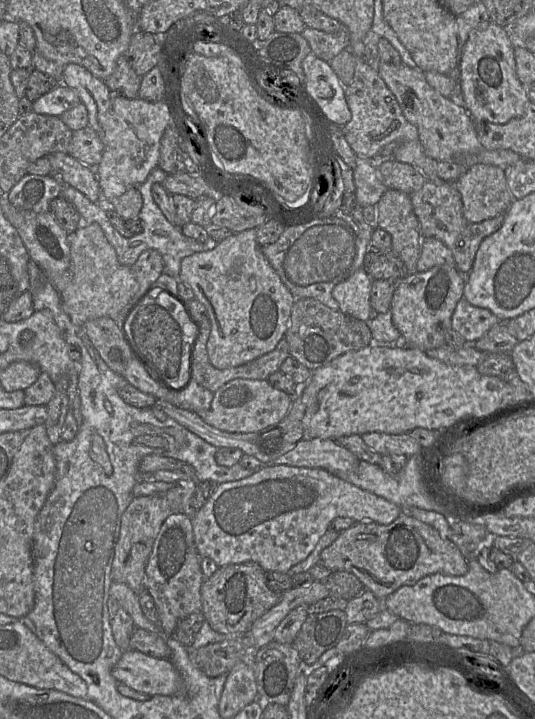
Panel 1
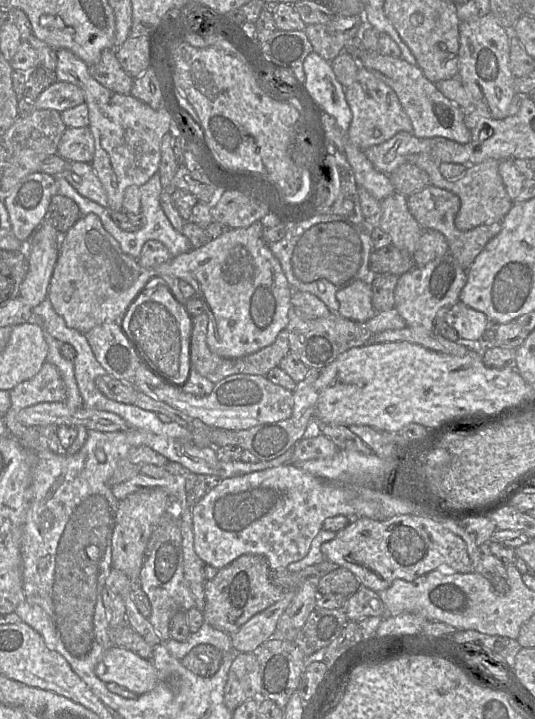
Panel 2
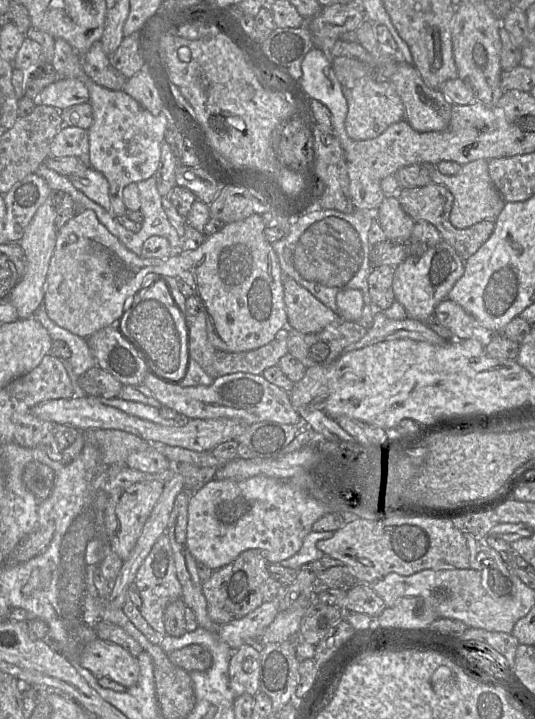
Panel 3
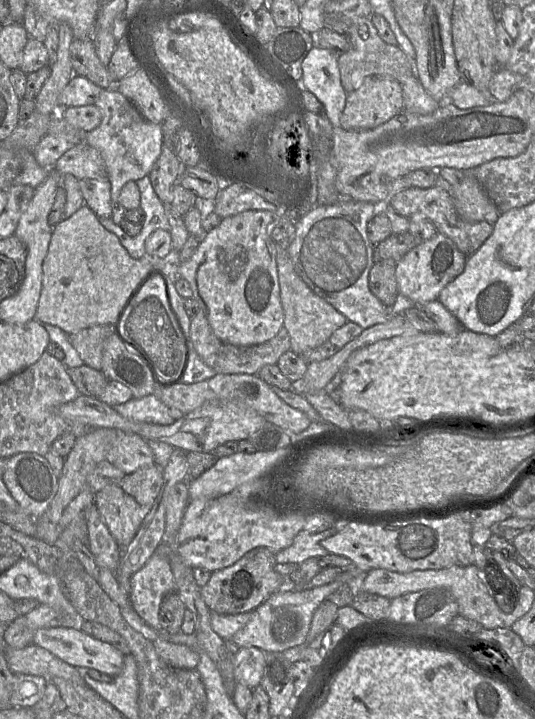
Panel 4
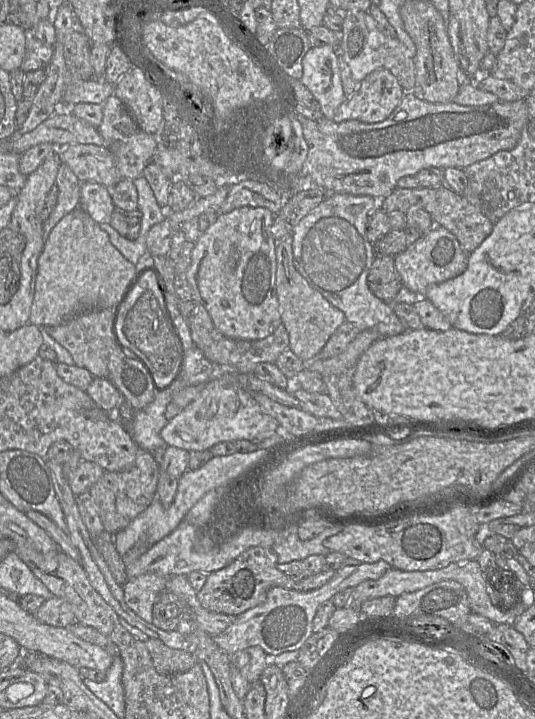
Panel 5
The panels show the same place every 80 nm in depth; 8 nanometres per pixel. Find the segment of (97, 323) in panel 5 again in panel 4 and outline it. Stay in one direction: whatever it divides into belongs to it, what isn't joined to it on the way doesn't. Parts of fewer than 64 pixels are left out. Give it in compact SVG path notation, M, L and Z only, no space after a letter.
M95 325L68 335L84 365L101 371L104 343L113 333L116 333L115 325Z

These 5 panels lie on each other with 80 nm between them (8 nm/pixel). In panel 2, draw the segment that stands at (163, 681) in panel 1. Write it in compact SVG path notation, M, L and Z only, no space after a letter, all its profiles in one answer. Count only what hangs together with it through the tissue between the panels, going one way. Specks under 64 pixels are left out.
M116 645L105 651L95 673L103 682L117 683L137 695L151 691L159 682L151 660Z

